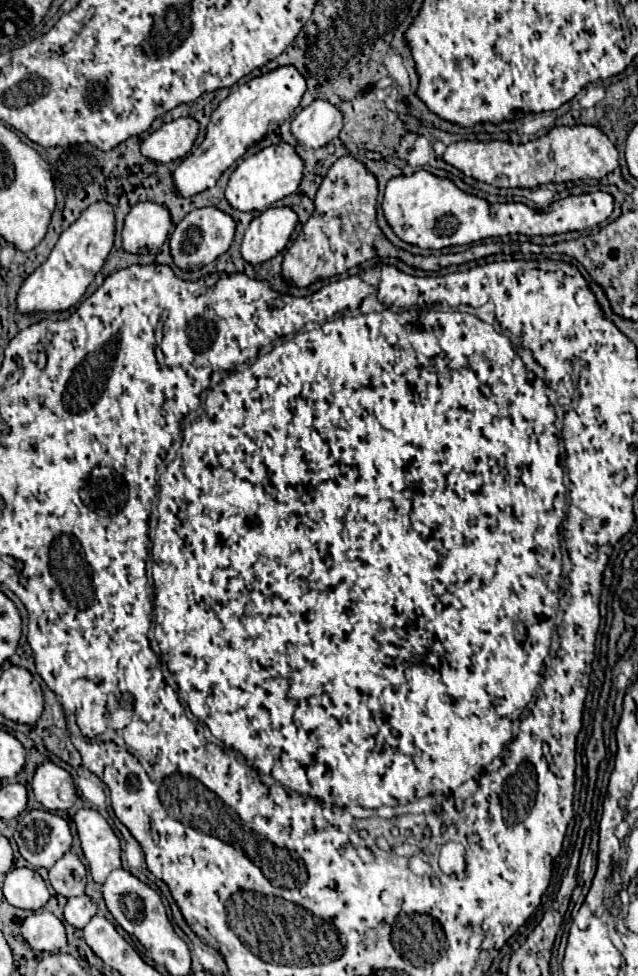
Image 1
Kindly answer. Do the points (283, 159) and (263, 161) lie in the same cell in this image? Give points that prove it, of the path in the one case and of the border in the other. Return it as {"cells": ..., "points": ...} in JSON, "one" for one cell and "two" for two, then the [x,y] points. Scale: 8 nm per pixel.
{"cells":"one","points":[[282,168]]}

